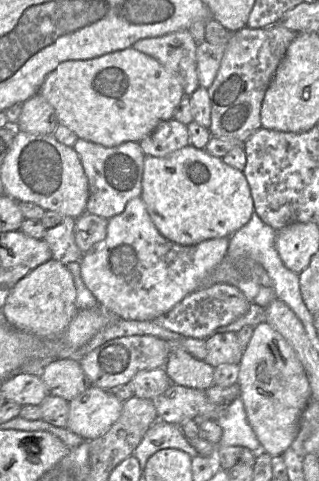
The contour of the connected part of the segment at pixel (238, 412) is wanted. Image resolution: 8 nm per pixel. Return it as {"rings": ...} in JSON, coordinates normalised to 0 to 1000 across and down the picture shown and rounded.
{"rings":[[[755,825],[715,840],[677,877],[696,890],[696,909],[677,929],[759,927],[803,944],[818,936],[818,923],[774,871]]]}

